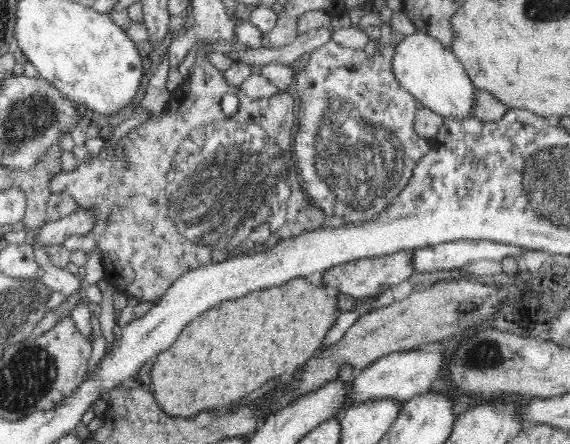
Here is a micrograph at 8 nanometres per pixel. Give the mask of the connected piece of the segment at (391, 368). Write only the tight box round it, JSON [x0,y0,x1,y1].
[346,350,442,407]

